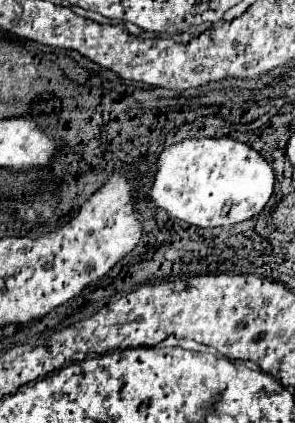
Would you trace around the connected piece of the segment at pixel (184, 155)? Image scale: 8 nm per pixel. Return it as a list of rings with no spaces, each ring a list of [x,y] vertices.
[[[186,138],[180,144],[168,146],[158,156],[158,172],[154,186],[150,190],[150,198],[156,202],[156,206],[164,208],[172,218],[178,218],[182,222],[200,228],[216,228],[216,226],[240,224],[244,220],[258,216],[268,204],[272,192],[274,192],[274,170],[248,144],[232,138]]]

